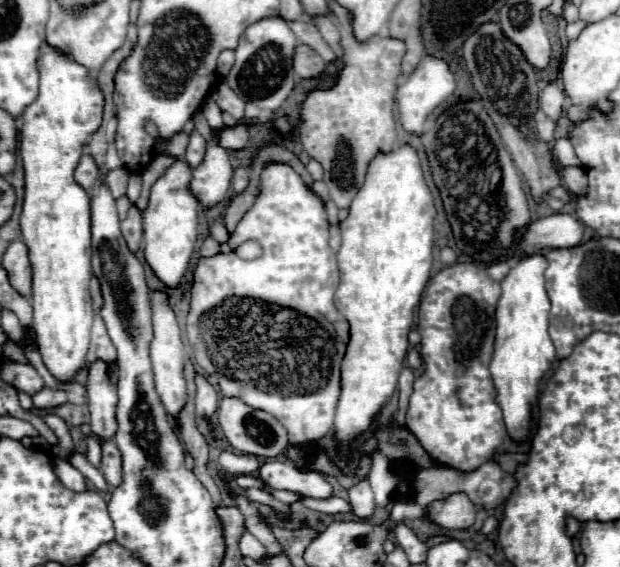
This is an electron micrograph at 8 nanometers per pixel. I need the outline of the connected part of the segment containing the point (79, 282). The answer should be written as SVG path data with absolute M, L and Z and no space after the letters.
M42 44L40 50L40 94L24 110L26 124L22 126L20 154L26 172L26 194L20 214L22 242L28 246L28 256L32 264L32 308L34 308L34 334L38 352L42 354L44 366L60 382L76 380L76 374L86 366L86 352L90 346L92 328L92 300L90 300L90 196L74 182L74 168L82 156L82 148L92 132L98 130L102 122L102 92L94 84L88 70L66 54Z

